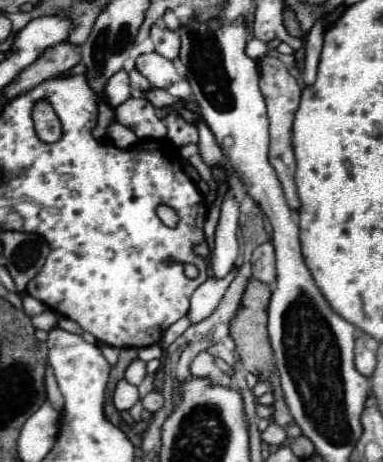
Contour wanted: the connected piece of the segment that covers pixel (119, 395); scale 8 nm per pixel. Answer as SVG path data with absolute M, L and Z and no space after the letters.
M120 381L116 385L116 391L114 391L114 405L118 411L126 411L126 409L132 409L132 405L140 399L138 397L138 389L134 385L130 385L128 381Z

